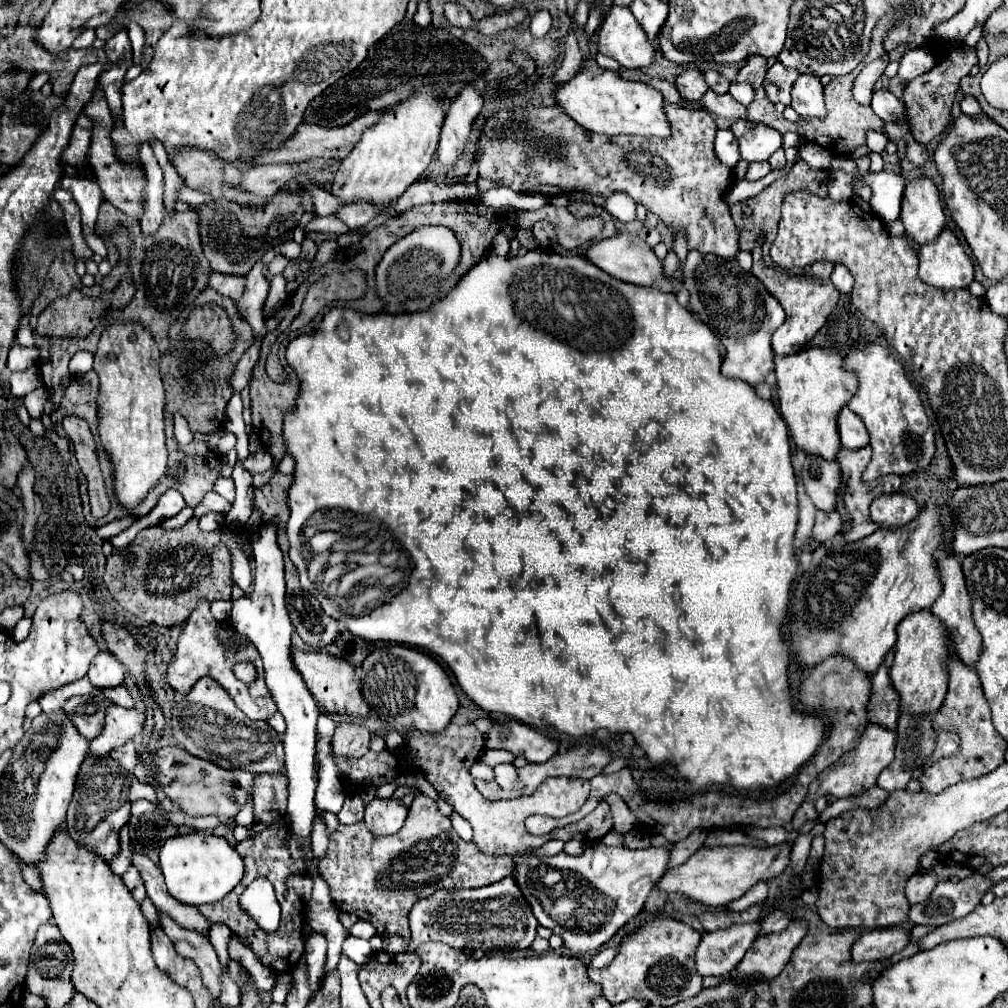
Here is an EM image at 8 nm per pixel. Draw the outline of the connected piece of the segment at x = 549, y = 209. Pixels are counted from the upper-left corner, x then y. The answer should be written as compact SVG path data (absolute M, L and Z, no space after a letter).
M544 205L538 211L524 211L522 215L532 217L528 227L532 227L532 223L538 219L550 221L554 225L558 243L568 251L580 247L582 243L586 243L588 239L596 237L602 231L602 219L600 217L588 217L588 219L576 221L574 217L570 217L570 213L566 209L556 209L552 205Z

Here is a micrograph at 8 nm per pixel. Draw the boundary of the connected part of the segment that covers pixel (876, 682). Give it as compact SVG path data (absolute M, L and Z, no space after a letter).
M888 651L886 659L872 675L872 697L868 703L868 719L870 723L880 723L888 729L896 729L898 713L900 713L900 695L890 681L894 651Z

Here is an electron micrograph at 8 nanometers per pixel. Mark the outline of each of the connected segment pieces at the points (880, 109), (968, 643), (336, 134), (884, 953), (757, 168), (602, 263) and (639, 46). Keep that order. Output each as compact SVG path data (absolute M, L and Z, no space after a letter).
M880 87L874 91L872 95L872 105L874 113L882 119L882 121L896 121L896 117L902 117L908 123L908 115L906 115L906 107L904 103L900 103L888 89Z
M944 557L944 559L938 559L938 569L940 569L944 589L942 589L942 595L930 607L930 611L934 615L938 615L942 619L942 623L944 623L944 627L948 629L952 645L954 645L954 653L958 655L958 659L964 665L974 669L974 663L978 661L980 651L982 651L982 637L980 637L980 633L978 633L978 629L976 629L976 625L972 621L972 601L970 601L970 595L968 595L966 585L964 585L962 567L954 557Z
M384 109L380 111L368 111L362 113L358 119L354 119L352 123L344 125L344 127L320 127L320 125L310 125L310 123L302 123L294 137L290 141L286 141L280 149L272 151L264 151L258 157L258 163L298 163L298 161L306 161L312 157L334 157L338 161L342 161L344 157L348 157L348 153L354 149L354 145L360 141L364 129L368 129L370 125L374 125L378 121L378 117L384 113Z
M890 927L864 933L852 947L852 959L862 961L880 961L888 959L894 953L900 953L910 943L910 929Z
M762 161L762 163L750 163L750 167L748 167L748 171L746 171L746 177L744 179L748 179L748 181L756 181L756 179L762 179L764 175L768 175L770 173L770 163L768 161Z
M620 233L610 239L596 241L588 247L584 257L598 269L606 271L608 275L612 275L620 281L626 281L626 283L634 283L634 285L650 287L656 281L656 277L662 275L662 261L654 255L654 251L636 233Z
M612 7L602 25L598 49L626 69L642 69L654 61L654 47L628 7Z

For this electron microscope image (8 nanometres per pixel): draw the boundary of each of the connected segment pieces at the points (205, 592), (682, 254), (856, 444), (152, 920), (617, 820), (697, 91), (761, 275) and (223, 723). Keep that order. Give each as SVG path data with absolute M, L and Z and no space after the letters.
M198 517L188 519L180 529L162 529L162 527L150 527L136 537L136 541L130 545L130 549L136 553L136 559L132 565L126 565L122 559L122 551L116 551L112 557L108 557L106 571L104 571L104 583L110 591L110 595L132 615L142 617L148 623L174 627L188 619L192 609L200 599L230 599L232 593L232 557L226 545L222 545L220 529L204 533L198 529Z
M676 235L674 237L674 253L678 255L678 259L680 259L680 271L684 269L684 261L686 261L686 253L688 253L688 247L686 247L686 241L684 241L684 237L680 237L680 235Z
M844 407L840 411L840 417L838 417L838 429L840 429L840 437L842 437L842 447L844 449L860 449L860 447L866 447L870 437L868 437L868 431L866 431L866 425L862 423L862 419L852 413L848 407Z
M144 899L140 907L142 907L142 913L144 913L144 917L148 919L150 927L152 927L152 929L158 927L158 911L156 911L156 907L152 905L152 901L150 901L150 899Z
M612 793L612 795L606 795L604 801L610 805L610 811L612 811L612 817L614 817L614 829L620 831L620 833L628 833L636 825L636 817L628 809L624 799Z
M688 69L676 77L676 89L680 91L682 97L686 97L690 101L698 101L708 91L708 85L700 71Z
M760 245L754 247L752 251L754 257L754 265L752 265L752 275L758 277L764 287L780 301L780 305L786 311L786 321L784 325L780 325L776 329L776 333L772 335L772 349L776 355L794 355L798 353L816 333L818 329L826 323L828 315L832 313L832 309L836 307L840 293L836 291L836 287L828 281L828 279L816 279L816 277L808 277L808 275L788 275L780 269L768 267L762 259L762 251Z
M210 677L200 679L194 689L180 697L172 709L176 741L194 757L216 763L222 769L242 769L252 775L284 773L284 749L280 735L266 721L248 719Z

